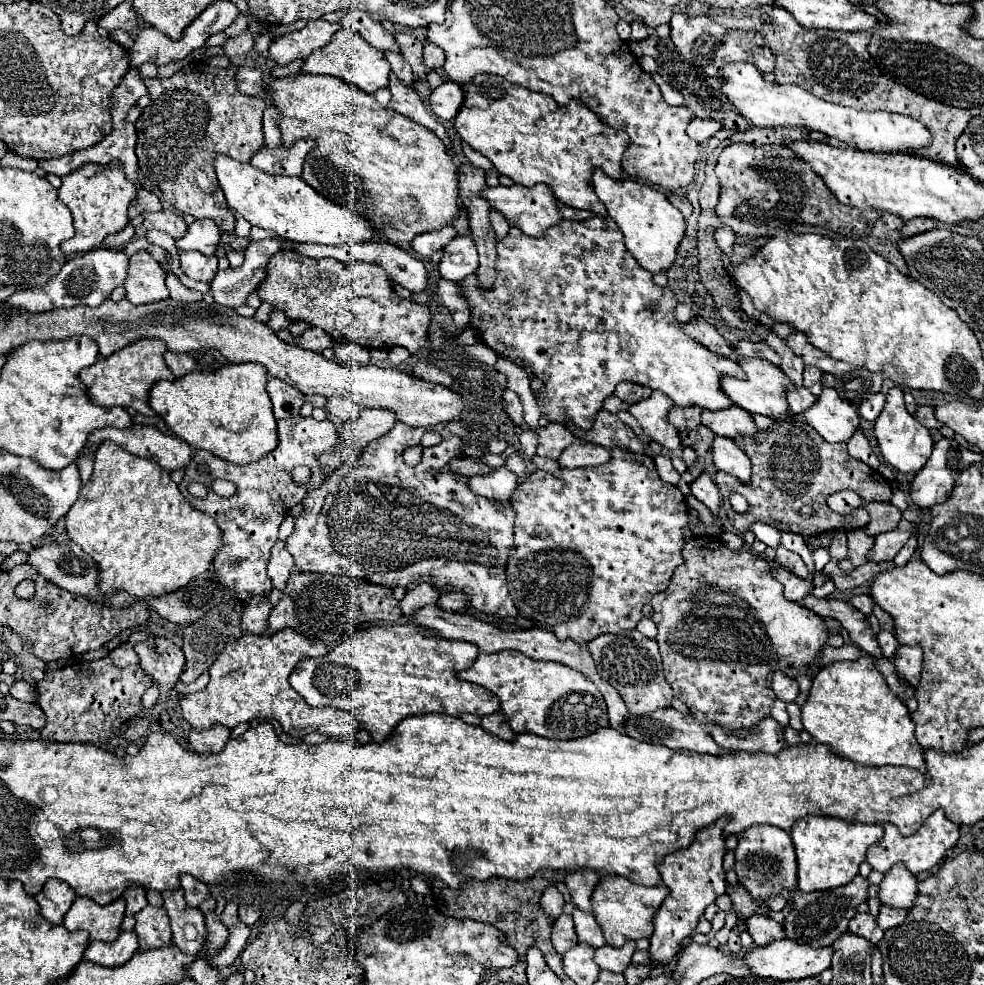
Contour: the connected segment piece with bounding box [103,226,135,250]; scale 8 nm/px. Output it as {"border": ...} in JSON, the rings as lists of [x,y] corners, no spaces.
{"border":[[[125,226],[121,232],[115,232],[115,234],[107,236],[107,238],[103,240],[103,246],[107,246],[107,248],[115,248],[115,250],[121,250],[121,248],[133,238],[133,234],[135,234],[135,228],[133,228],[133,226]]]}

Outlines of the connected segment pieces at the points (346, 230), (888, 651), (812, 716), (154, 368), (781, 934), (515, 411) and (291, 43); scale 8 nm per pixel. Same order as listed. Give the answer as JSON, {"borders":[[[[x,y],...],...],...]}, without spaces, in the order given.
{"borders":[[[[219,156],[215,160],[215,172],[229,208],[237,210],[253,226],[273,230],[281,238],[287,238],[291,242],[331,246],[363,244],[379,238],[379,234],[373,230],[367,218],[363,218],[353,208],[323,198],[301,178],[271,176],[261,172],[259,168],[253,168],[251,164],[235,162],[229,156]]],[[[879,632],[877,634],[877,642],[879,642],[879,648],[883,652],[885,658],[893,658],[895,650],[897,650],[897,640],[893,636],[893,632]]],[[[861,656],[855,662],[833,662],[819,670],[813,680],[809,698],[801,708],[803,728],[813,736],[813,740],[831,746],[839,756],[849,758],[863,766],[909,766],[917,768],[927,776],[927,766],[923,760],[923,750],[915,740],[915,726],[911,722],[905,702],[891,692],[881,672],[875,668],[871,656]]],[[[143,338],[131,346],[115,352],[113,356],[99,358],[93,366],[83,368],[79,378],[85,384],[87,394],[93,400],[93,404],[105,406],[105,408],[111,408],[111,406],[133,408],[143,416],[155,416],[153,408],[149,406],[149,390],[159,380],[171,380],[171,382],[175,380],[175,376],[171,374],[171,370],[167,368],[167,364],[163,360],[165,350],[167,350],[167,346],[161,340]]],[[[749,916],[747,918],[747,932],[753,936],[757,946],[765,946],[773,940],[785,938],[785,930],[779,922],[767,918],[767,916]]],[[[505,390],[503,392],[503,406],[505,406],[505,412],[509,414],[509,418],[517,426],[521,426],[523,424],[523,406],[521,406],[519,396],[515,396],[515,392],[511,392],[511,390]]],[[[321,18],[311,20],[311,22],[307,22],[307,26],[303,30],[275,38],[269,46],[269,54],[277,64],[289,64],[297,58],[305,60],[317,48],[327,46],[331,36],[337,30],[339,30],[339,24],[331,24]]]]}

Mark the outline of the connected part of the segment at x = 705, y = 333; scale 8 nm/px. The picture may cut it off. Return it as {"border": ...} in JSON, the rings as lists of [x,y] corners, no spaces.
{"border":[[[703,318],[699,320],[693,320],[689,322],[685,328],[687,336],[691,336],[693,340],[699,340],[699,344],[703,344],[707,350],[719,354],[719,356],[725,356],[725,358],[731,358],[733,354],[733,348],[729,346],[729,342],[717,332],[717,328],[713,328],[709,322],[705,322]]]}

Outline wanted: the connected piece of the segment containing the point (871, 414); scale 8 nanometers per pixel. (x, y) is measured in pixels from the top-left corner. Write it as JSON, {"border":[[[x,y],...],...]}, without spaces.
{"border":[[[883,394],[869,396],[869,398],[867,398],[867,400],[863,400],[863,404],[859,406],[859,414],[861,414],[865,420],[873,422],[873,420],[881,414],[883,404],[885,404],[885,396],[883,396]]]}

